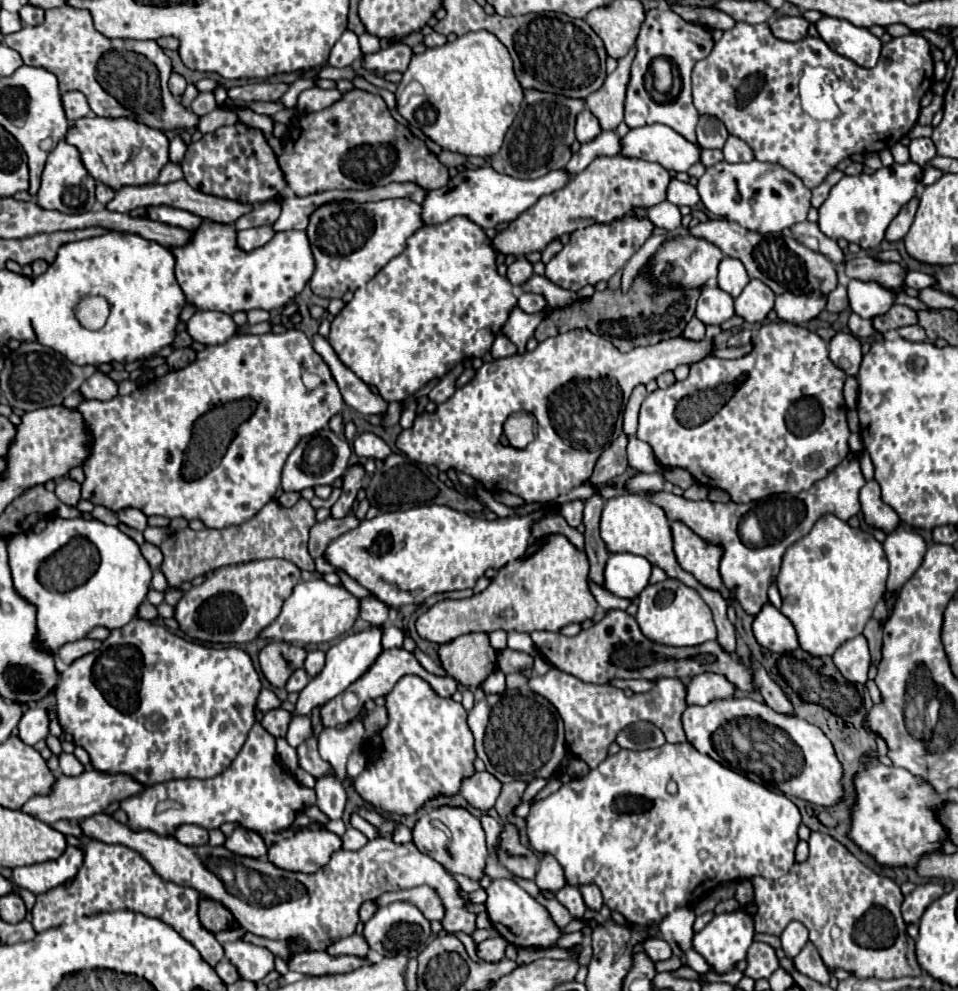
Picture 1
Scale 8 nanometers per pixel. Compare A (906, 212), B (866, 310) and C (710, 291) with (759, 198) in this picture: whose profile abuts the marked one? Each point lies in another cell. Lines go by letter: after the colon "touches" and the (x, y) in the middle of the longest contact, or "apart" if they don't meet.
A: apart
B: apart
C: apart

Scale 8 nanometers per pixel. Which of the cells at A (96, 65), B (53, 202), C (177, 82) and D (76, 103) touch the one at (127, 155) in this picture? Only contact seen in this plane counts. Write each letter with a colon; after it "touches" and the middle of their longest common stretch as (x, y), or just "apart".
A: touches (130, 119)
B: touches (81, 159)
C: apart
D: touches (84, 116)

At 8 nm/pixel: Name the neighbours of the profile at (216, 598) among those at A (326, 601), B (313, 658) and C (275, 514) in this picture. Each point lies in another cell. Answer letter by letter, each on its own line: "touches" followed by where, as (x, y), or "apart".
A: touches (280, 610)
B: apart
C: touches (258, 559)

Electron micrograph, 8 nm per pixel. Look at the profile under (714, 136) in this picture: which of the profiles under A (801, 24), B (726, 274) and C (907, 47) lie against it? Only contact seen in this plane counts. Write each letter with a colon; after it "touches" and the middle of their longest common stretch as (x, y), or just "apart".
A: apart
B: apart
C: touches (718, 119)

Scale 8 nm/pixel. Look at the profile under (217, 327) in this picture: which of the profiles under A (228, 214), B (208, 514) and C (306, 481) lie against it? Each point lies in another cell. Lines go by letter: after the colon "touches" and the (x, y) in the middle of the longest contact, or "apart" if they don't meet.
A: apart
B: touches (221, 343)
C: apart

